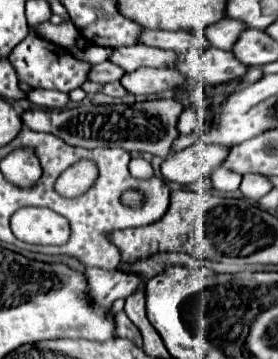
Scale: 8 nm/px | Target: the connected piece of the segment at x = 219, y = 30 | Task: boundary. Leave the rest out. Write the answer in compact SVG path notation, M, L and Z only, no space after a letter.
M224 18L224 20L216 22L216 24L212 24L210 28L206 28L204 34L206 34L206 38L210 40L210 44L214 48L232 50L244 30L246 30L246 24L242 24L240 20Z

